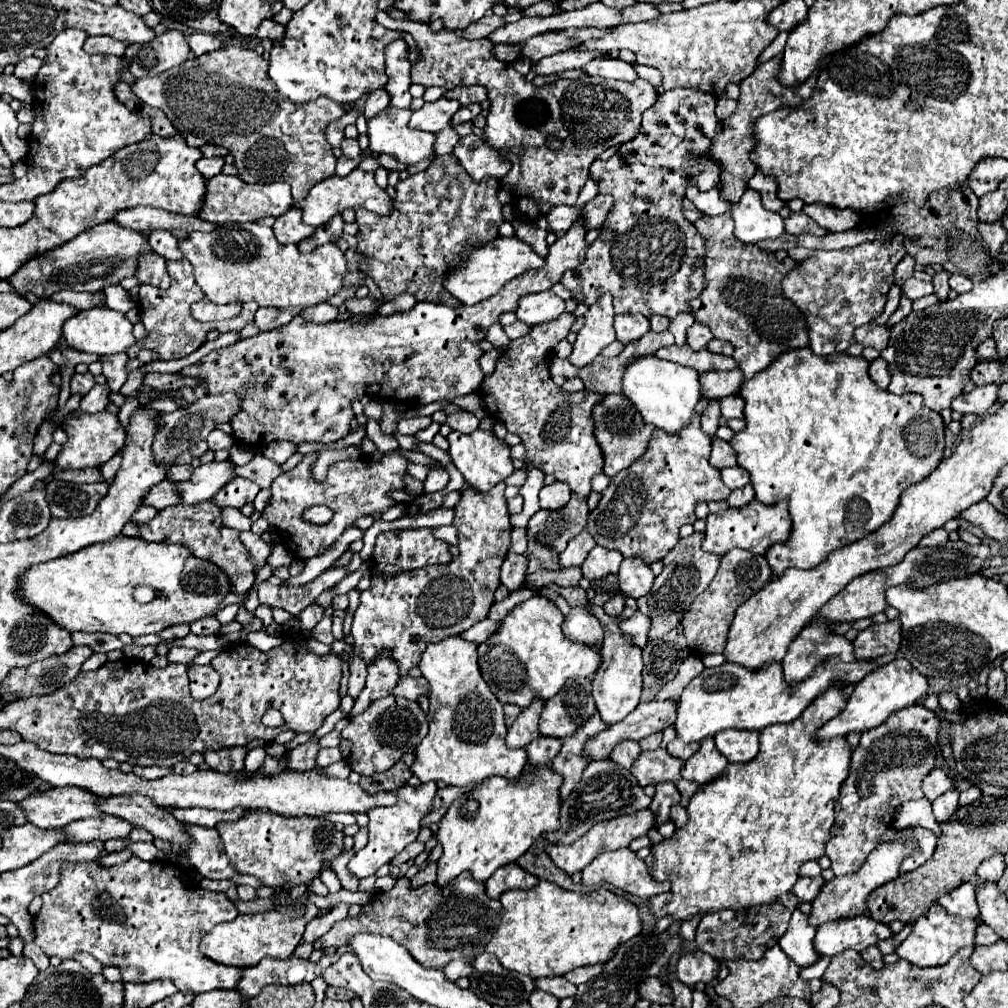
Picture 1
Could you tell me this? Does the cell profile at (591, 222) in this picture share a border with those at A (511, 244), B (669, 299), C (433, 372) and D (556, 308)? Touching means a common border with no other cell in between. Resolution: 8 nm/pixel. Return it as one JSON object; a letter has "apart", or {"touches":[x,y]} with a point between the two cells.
{"A":"apart","B":{"touches":[612,206]},"C":{"touches":[583,224]},"D":"apart"}

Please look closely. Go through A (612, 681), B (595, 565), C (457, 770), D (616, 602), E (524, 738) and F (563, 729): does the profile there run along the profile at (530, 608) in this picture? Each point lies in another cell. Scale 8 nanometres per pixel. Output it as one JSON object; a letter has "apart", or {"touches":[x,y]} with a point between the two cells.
{"A":{"touches":[599,665]},"B":"apart","C":{"touches":[483,677]},"D":"apart","E":{"touches":[532,701]},"F":{"touches":[565,683]}}

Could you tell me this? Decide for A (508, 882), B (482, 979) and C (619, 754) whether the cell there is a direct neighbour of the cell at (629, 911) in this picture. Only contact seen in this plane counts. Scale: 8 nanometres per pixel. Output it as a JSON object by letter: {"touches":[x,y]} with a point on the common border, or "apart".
{"A":{"touches":[518,888]},"B":{"touches":[508,968]},"C":"apart"}

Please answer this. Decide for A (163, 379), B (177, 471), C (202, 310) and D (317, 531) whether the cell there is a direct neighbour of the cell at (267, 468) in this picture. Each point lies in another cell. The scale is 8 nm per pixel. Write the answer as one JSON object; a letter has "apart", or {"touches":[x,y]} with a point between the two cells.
{"A":"apart","B":"apart","C":"apart","D":{"touches":[275,478]}}

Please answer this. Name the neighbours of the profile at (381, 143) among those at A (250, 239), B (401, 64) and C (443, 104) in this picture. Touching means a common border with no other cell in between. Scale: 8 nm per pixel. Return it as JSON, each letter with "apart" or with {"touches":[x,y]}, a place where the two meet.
{"A":"apart","B":{"touches":[399,108]},"C":{"touches":[416,128]}}

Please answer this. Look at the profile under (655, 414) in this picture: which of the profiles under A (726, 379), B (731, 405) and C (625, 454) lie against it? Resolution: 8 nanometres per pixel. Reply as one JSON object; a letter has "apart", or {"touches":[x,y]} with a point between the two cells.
{"A":{"touches":[700,386]},"B":"apart","C":{"touches":[638,411]}}

